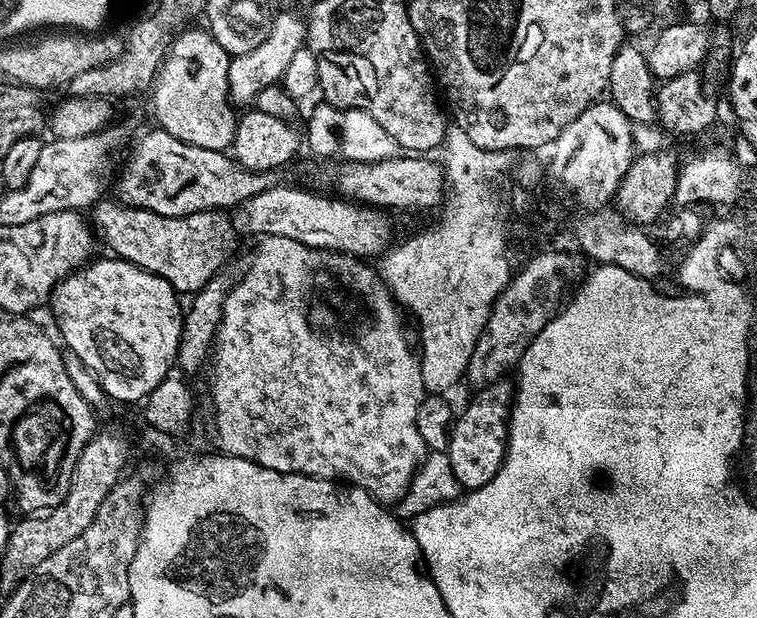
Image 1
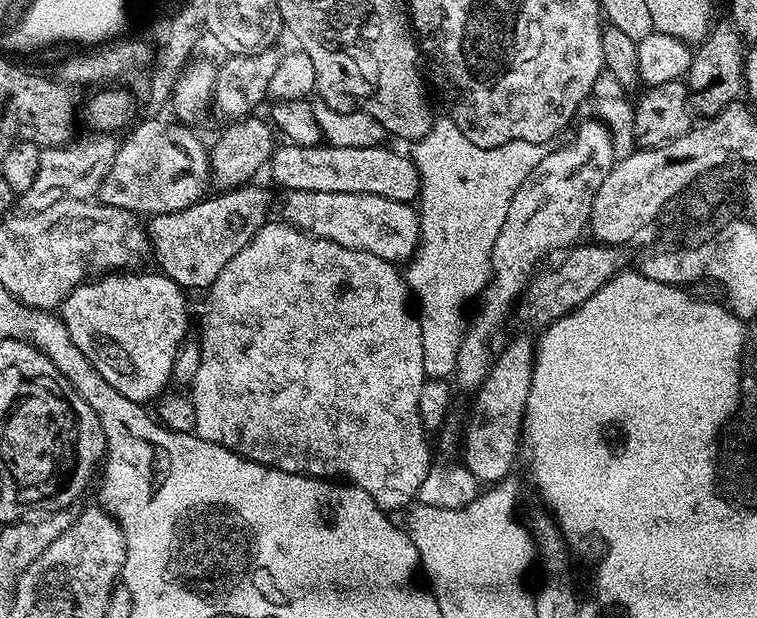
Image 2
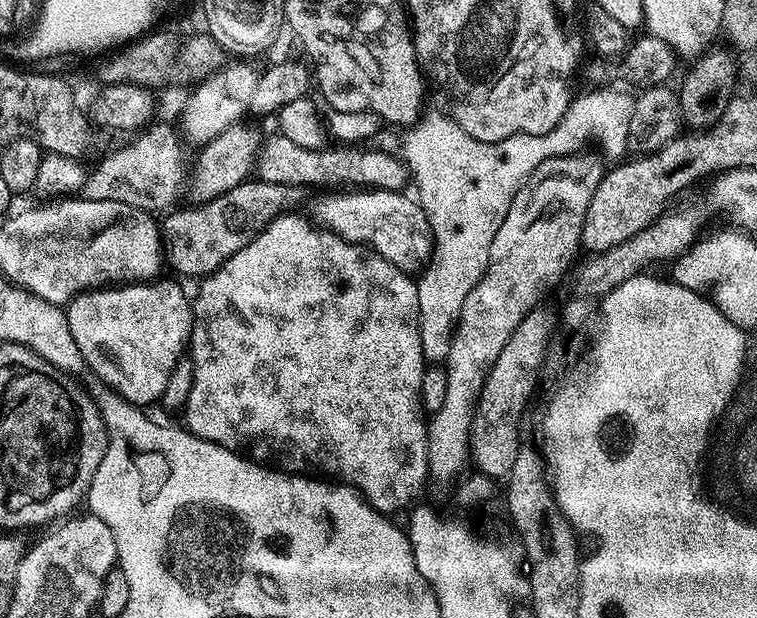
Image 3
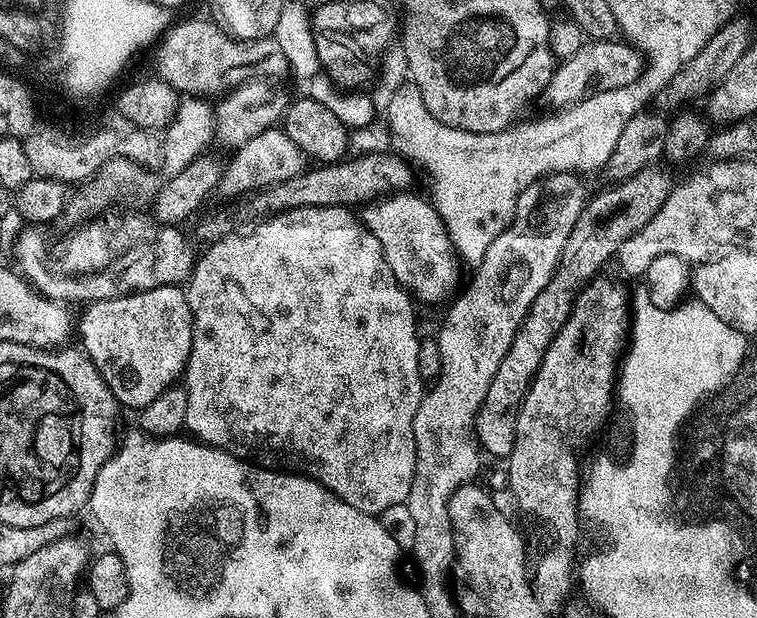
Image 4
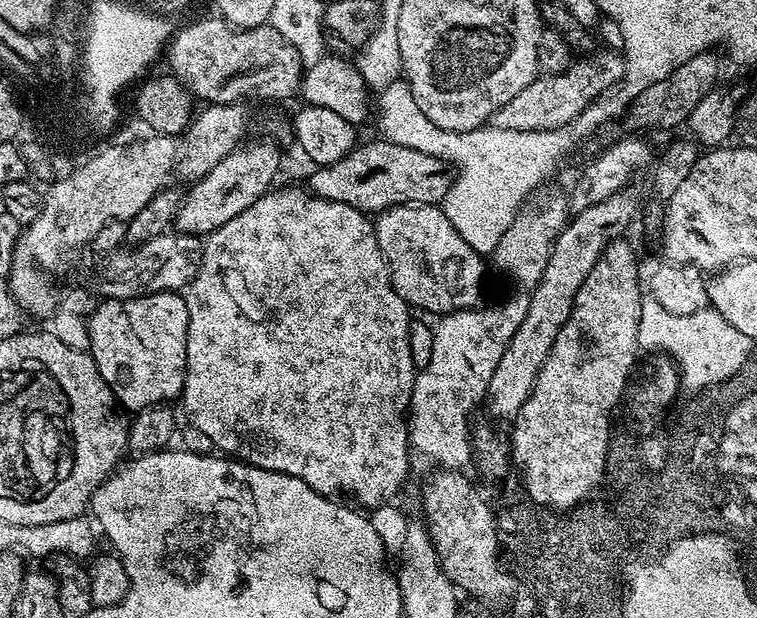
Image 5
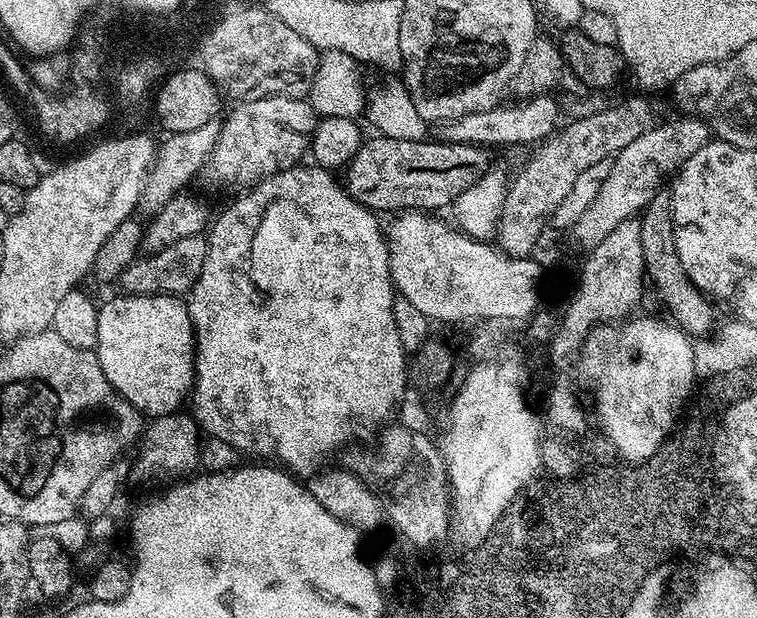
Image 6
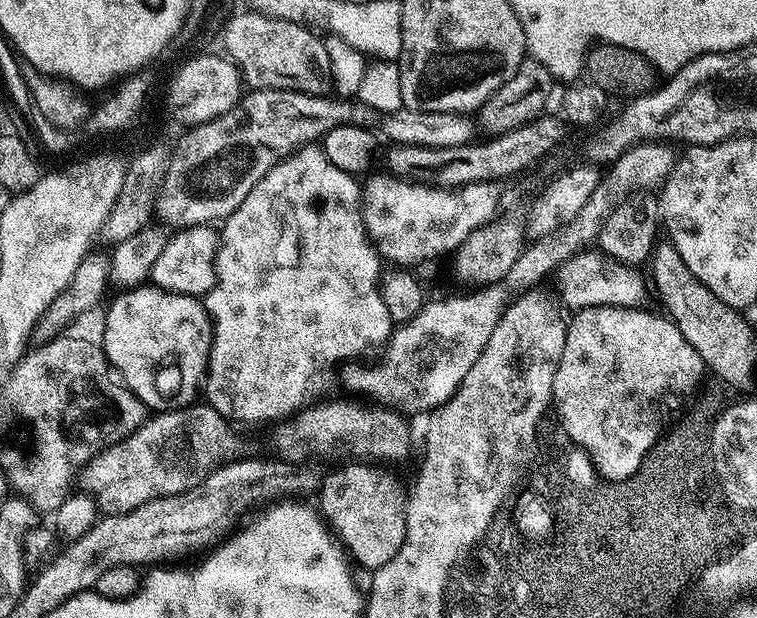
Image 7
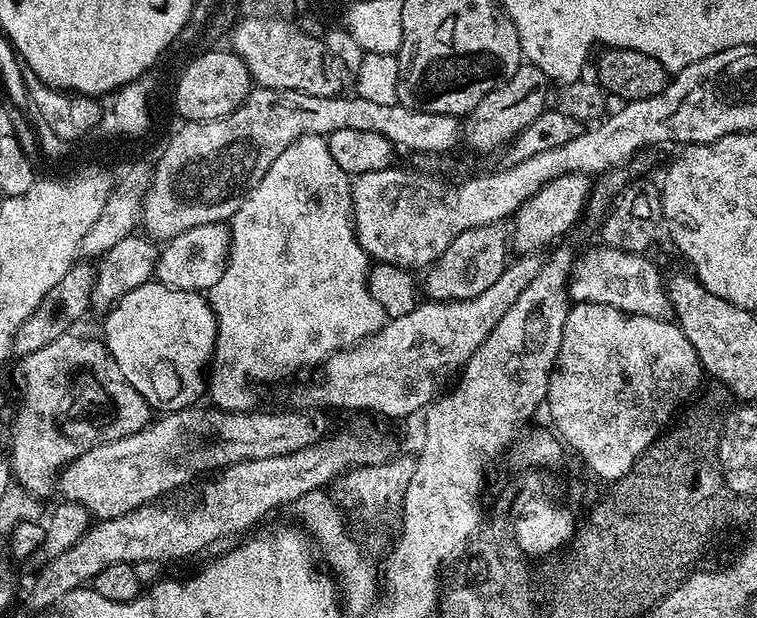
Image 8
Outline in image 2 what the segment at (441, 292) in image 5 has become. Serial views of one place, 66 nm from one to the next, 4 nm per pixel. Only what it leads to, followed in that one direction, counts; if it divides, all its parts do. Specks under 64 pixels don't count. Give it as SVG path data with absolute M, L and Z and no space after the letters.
M288 192L285 197L279 219L319 240L333 240L347 248L373 252L378 258L393 262L407 262L418 251L420 218L411 203L382 198L378 194Z

